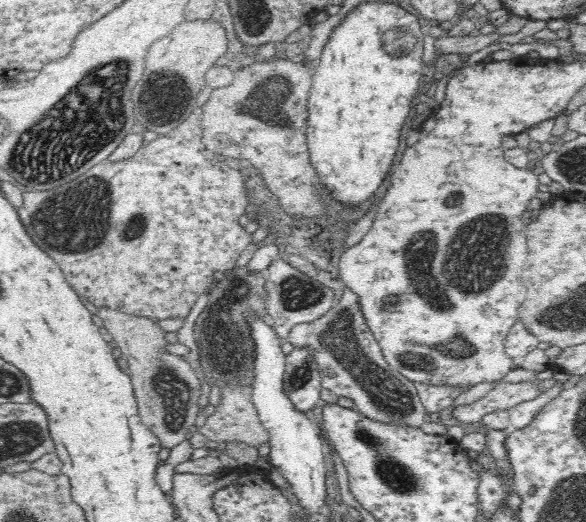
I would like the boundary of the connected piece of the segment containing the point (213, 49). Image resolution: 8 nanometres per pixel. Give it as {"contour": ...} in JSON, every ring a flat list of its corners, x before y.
{"contour":[[206,17,206,19,196,19,196,21,184,21,178,27,174,27,166,37,158,39,156,43,152,43,148,57,146,57,146,75,164,71,166,75,180,75,186,85,194,91,196,97,199,91,206,85,206,73,214,67,214,63,224,56,229,49,228,39,225,28,214,19,214,17]]}

